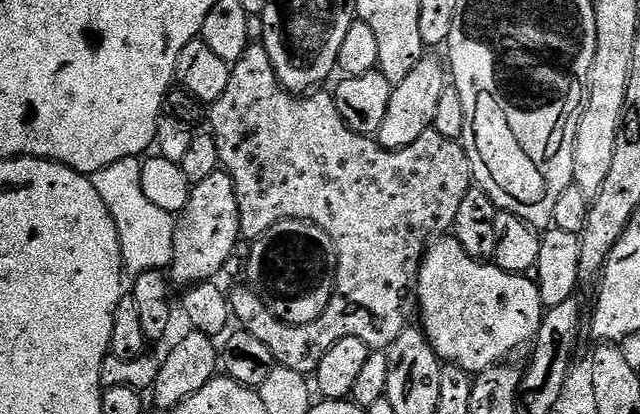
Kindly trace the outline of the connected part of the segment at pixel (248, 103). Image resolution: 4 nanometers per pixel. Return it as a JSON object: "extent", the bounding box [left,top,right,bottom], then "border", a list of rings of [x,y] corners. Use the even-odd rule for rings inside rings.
{"extent":[209,44,473,376],"border":[[[251,44],[248,45],[246,52],[241,56],[241,60],[237,60],[232,65],[229,88],[225,88],[225,93],[221,95],[221,100],[210,103],[209,106],[209,122],[211,118],[209,130],[210,133],[215,135],[219,165],[226,170],[233,180],[234,194],[237,196],[240,237],[244,241],[252,242],[264,235],[273,224],[283,222],[285,219],[300,219],[302,222],[311,222],[315,226],[319,226],[333,240],[335,254],[338,256],[337,268],[335,269],[335,291],[325,308],[325,312],[321,312],[321,316],[317,321],[301,324],[300,326],[290,326],[288,322],[283,322],[280,318],[277,318],[271,309],[264,304],[263,298],[245,284],[242,284],[243,286],[233,292],[230,291],[229,294],[234,321],[238,323],[244,332],[249,336],[253,336],[256,340],[261,340],[261,344],[267,345],[269,352],[273,352],[278,365],[293,369],[293,371],[306,376],[314,375],[315,369],[319,367],[321,360],[325,356],[325,352],[329,352],[329,348],[333,348],[333,344],[337,344],[337,340],[356,338],[365,343],[366,346],[370,346],[372,351],[383,352],[401,336],[403,330],[409,326],[407,310],[403,307],[403,301],[410,294],[412,297],[413,291],[416,289],[419,264],[423,260],[423,253],[426,252],[432,240],[446,235],[452,229],[461,200],[473,189],[469,156],[465,152],[462,141],[441,136],[441,132],[437,132],[432,128],[421,132],[421,136],[417,136],[417,140],[413,140],[413,144],[403,146],[400,150],[387,150],[379,145],[374,137],[358,134],[350,130],[345,124],[345,120],[341,120],[341,114],[337,112],[334,97],[330,93],[319,93],[323,92],[311,92],[306,96],[293,96],[291,91],[283,89],[273,72],[273,64],[269,60],[263,45]]]}

